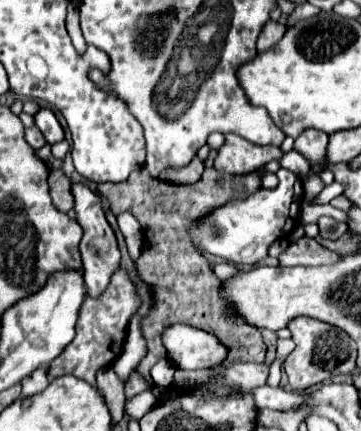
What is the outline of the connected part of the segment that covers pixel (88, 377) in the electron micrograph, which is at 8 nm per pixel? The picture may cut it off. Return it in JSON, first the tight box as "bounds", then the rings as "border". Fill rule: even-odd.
{"bounds":[48,268,140,384],"border":[[[122,268],[116,270],[108,288],[104,290],[104,294],[98,300],[86,296],[86,300],[80,308],[78,324],[76,324],[76,338],[64,348],[62,356],[58,356],[50,364],[50,368],[48,368],[50,378],[62,376],[62,374],[72,374],[72,376],[78,376],[90,384],[96,384],[96,372],[100,368],[112,366],[114,360],[120,356],[122,344],[126,338],[128,320],[138,310],[138,306],[140,306],[140,300],[136,296],[136,288],[130,282],[126,270],[122,270]]]}

